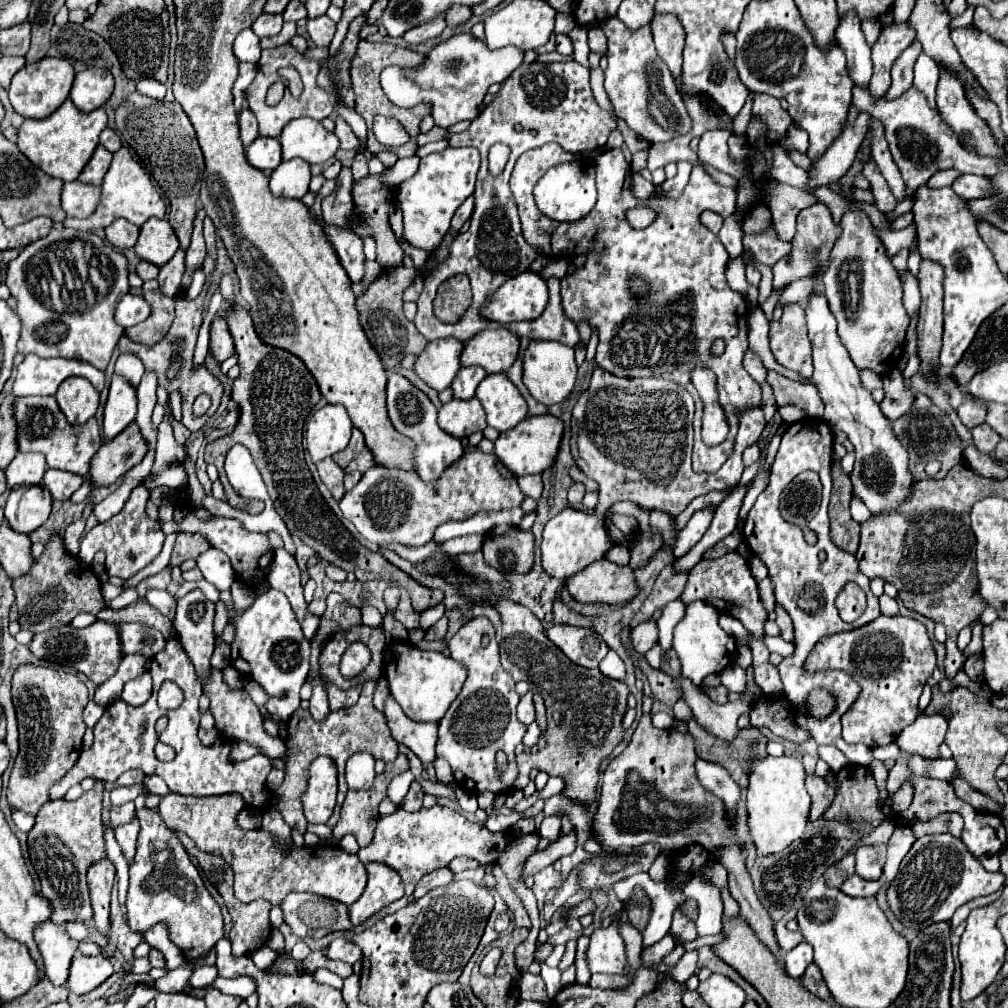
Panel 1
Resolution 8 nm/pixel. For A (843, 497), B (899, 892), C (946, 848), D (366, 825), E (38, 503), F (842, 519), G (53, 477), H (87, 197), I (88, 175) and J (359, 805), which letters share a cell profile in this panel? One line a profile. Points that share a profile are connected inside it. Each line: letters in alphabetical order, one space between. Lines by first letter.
A F
B C
D J
E
G
H
I

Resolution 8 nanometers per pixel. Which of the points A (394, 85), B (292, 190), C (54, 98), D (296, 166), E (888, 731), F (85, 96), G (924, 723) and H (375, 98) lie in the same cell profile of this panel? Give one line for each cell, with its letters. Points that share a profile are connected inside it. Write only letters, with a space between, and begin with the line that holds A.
A
B D
C
E
F
G
H

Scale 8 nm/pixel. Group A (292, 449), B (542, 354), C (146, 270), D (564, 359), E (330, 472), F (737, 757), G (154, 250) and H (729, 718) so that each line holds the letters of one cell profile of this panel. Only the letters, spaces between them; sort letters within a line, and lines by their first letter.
A
B D
C
E
F
G
H

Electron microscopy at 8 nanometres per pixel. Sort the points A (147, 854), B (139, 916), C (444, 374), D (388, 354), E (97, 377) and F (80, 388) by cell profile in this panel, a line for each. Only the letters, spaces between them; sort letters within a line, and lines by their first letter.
A B
C
D
E
F

